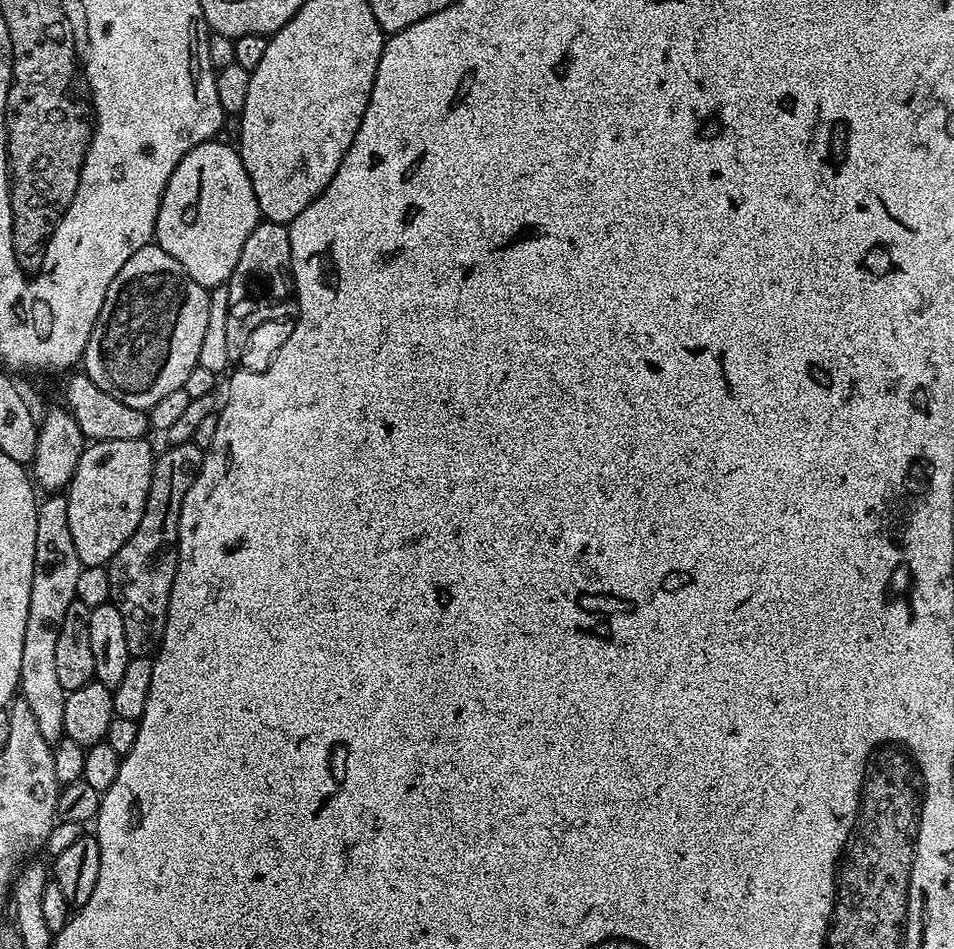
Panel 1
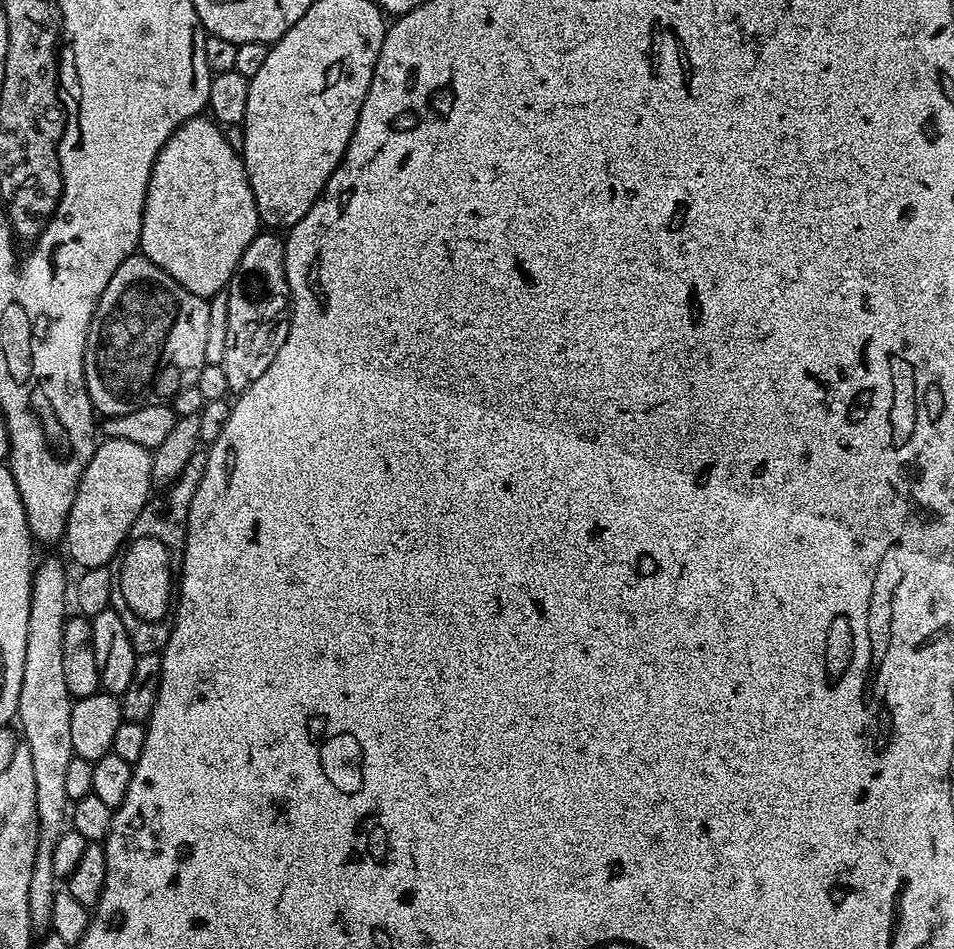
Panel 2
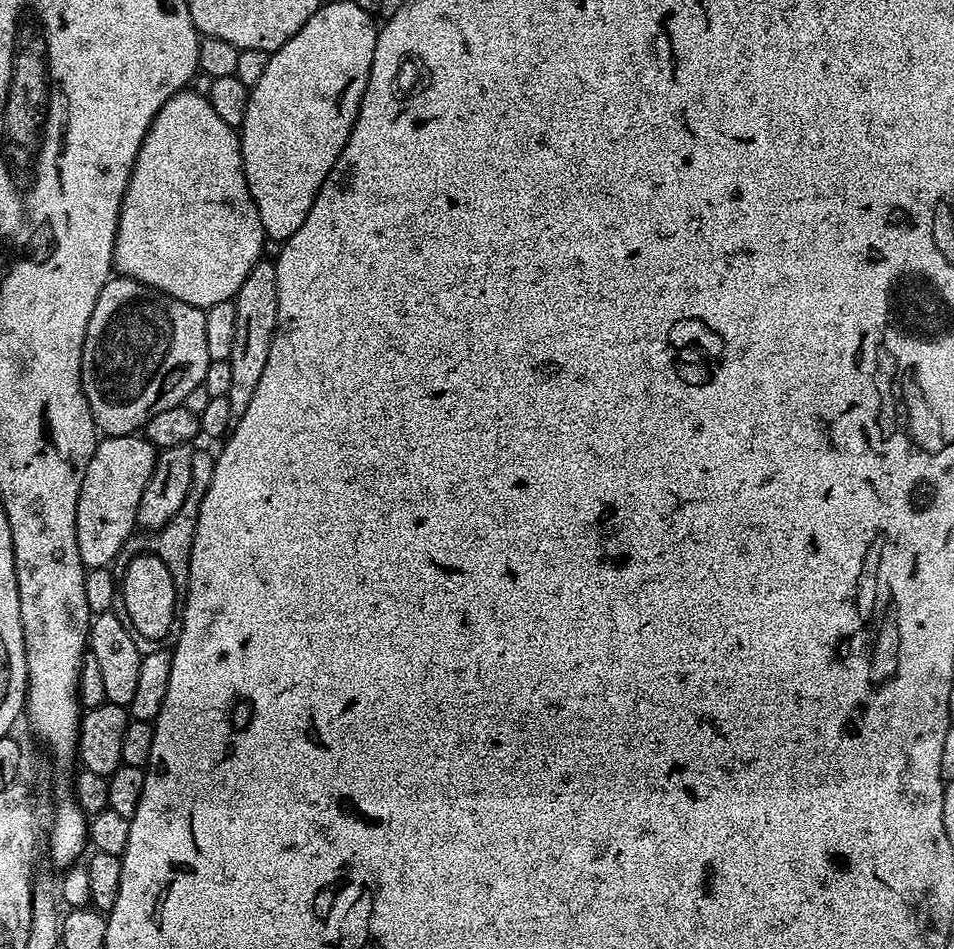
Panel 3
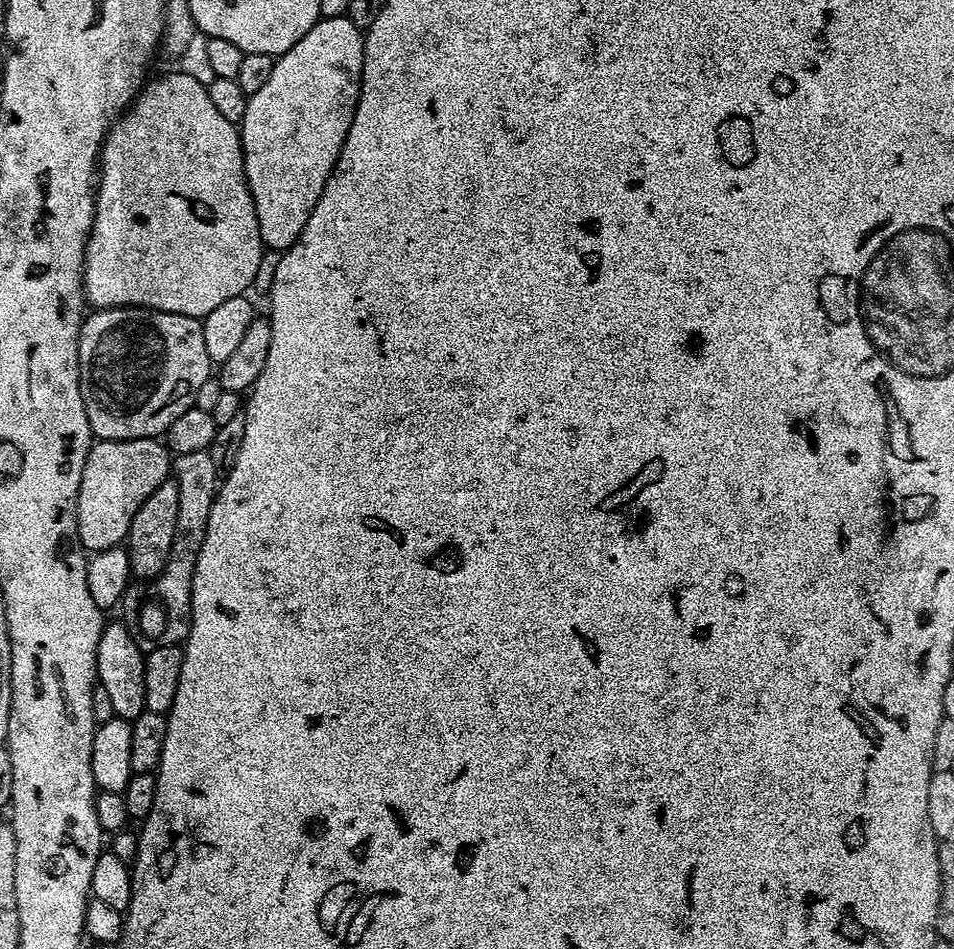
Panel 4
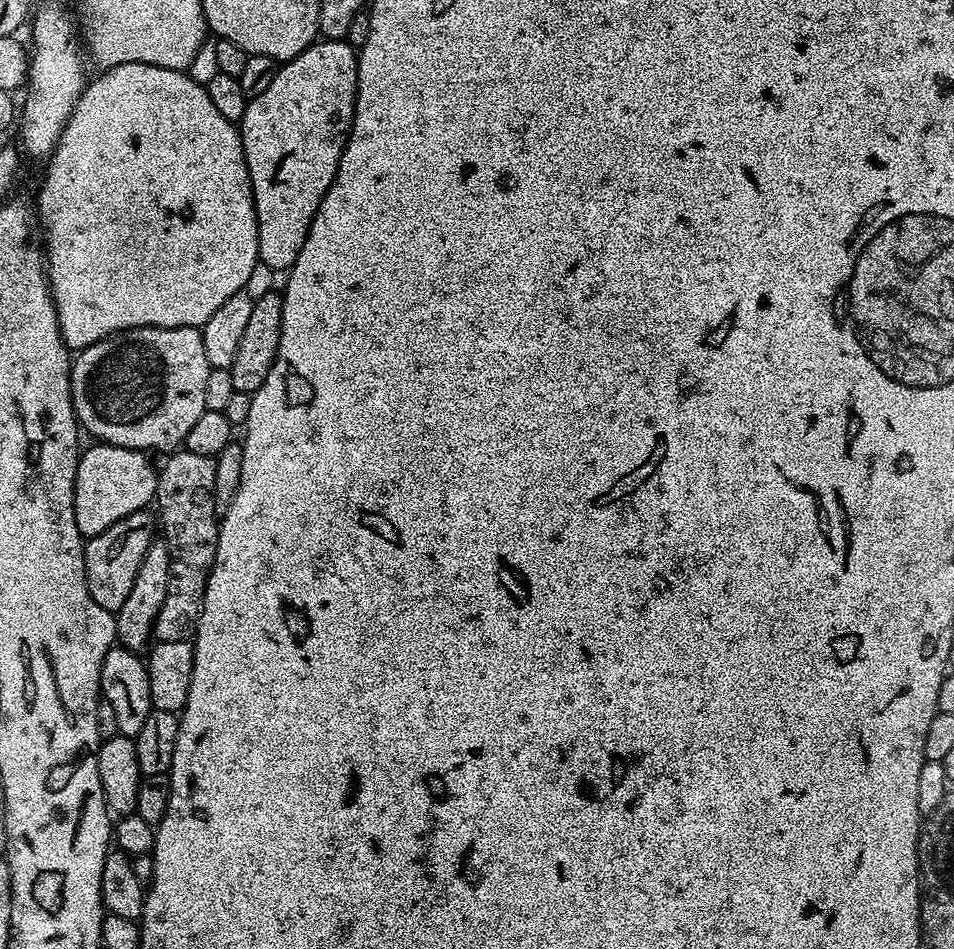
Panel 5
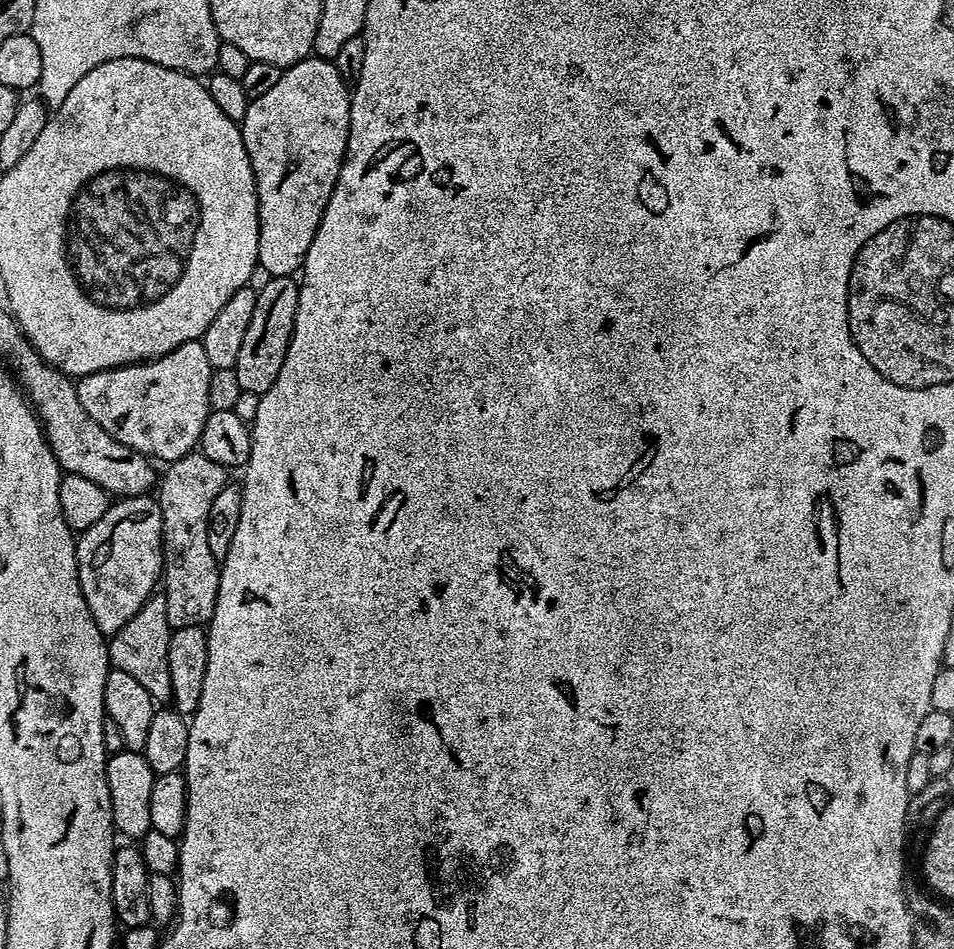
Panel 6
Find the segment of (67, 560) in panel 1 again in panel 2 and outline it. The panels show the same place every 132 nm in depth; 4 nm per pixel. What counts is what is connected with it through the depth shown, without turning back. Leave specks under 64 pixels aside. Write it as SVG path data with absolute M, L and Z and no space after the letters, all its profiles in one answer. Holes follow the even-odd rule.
M44 560L41 564L39 561L32 574L30 618L26 626L26 658L22 670L22 690L16 707L22 742L30 746L30 759L34 765L34 798L40 823L38 850L30 874L28 899L32 927L36 930L47 929L52 922L52 907L58 891L58 877L54 874L52 865L54 846L66 831L66 821L70 816L70 801L66 794L66 766L70 766L74 755L70 742L70 714L74 697L66 690L66 677L62 670L62 630L64 621L70 615L70 580L68 584L65 561L61 560Z

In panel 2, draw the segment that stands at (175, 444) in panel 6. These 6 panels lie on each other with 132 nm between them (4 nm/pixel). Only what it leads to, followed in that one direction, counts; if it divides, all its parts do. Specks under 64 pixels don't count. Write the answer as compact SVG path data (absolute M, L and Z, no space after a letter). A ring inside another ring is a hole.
M142 254L126 257L98 302L86 338L84 377L93 409L104 418L121 416L143 408L153 397L171 398L181 388L193 387L205 366L206 330L210 330L210 310L205 297L190 294Z

